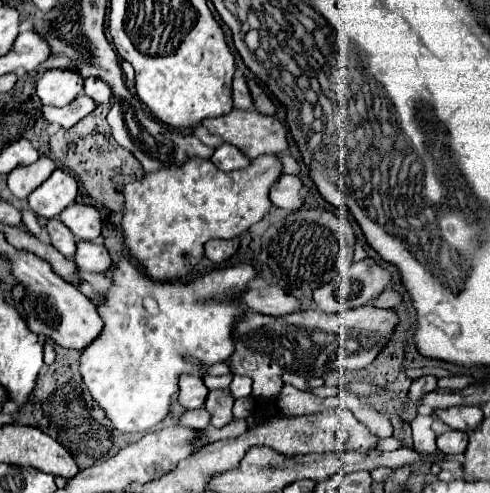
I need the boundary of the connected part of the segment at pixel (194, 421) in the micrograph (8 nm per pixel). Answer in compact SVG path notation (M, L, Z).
M196 409L196 411L186 411L180 417L180 425L196 427L196 429L206 429L210 425L210 415L206 409Z

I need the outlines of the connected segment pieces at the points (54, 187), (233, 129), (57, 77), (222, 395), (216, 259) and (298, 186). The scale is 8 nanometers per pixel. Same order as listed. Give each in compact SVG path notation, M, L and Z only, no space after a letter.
M56 169L38 189L34 189L28 197L28 205L40 217L52 219L64 207L74 203L78 193L78 181L64 169Z
M234 109L234 111L228 113L228 115L222 115L222 117L216 117L216 119L206 119L206 121L202 121L202 125L204 125L210 133L220 135L226 143L238 147L238 149L240 149L246 157L250 157L250 159L256 159L256 157L268 155L268 153L288 151L288 137L286 137L286 129L284 129L284 125L280 123L280 119L276 119L274 115L258 113L256 109L250 109L250 111Z
M48 69L36 83L38 97L44 105L68 105L74 101L78 93L82 93L84 79L78 71L64 69Z
M214 389L214 391L210 391L208 401L206 401L204 407L212 413L212 425L214 427L224 427L230 421L234 421L232 405L234 405L234 397L232 397L230 389Z
M210 239L206 241L204 249L206 249L206 257L212 263L222 263L236 253L238 239Z
M282 175L270 189L270 201L282 209L298 209L302 205L302 181L296 175Z

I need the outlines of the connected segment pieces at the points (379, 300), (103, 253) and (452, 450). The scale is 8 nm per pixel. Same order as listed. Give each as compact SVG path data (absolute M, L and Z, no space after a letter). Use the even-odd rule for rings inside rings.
M386 289L386 291L382 293L382 297L376 297L376 299L372 301L372 305L378 305L378 307L396 307L400 301L402 301L402 295L400 295L398 291Z
M78 241L76 243L76 253L74 253L74 263L78 265L80 273L104 273L110 267L110 255L108 249L102 243L94 241Z
M448 429L446 433L442 433L436 441L438 449L446 455L458 455L466 451L468 445L468 435L464 431L456 431L456 429Z

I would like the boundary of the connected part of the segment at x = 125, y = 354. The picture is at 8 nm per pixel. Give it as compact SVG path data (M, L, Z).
M130 255L120 257L106 273L110 279L108 291L94 301L98 315L104 321L102 333L80 353L80 373L94 401L104 409L106 417L122 433L144 433L158 425L170 413L172 401L178 399L178 379L184 373L204 377L206 369L218 361L228 361L234 353L234 325L248 311L242 305L242 289L256 279L254 263L236 263L224 269L214 269L190 281L150 281Z

